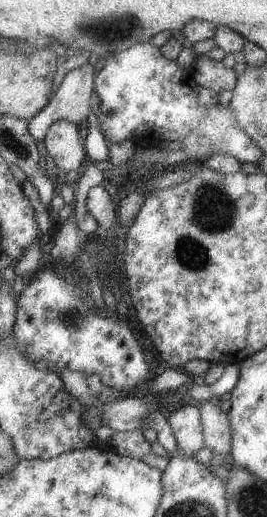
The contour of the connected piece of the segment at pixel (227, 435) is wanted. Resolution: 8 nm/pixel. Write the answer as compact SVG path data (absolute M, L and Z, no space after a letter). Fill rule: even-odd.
M214 399L203 401L200 404L201 415L203 415L205 448L221 453L221 455L231 455L233 453L233 437L231 423L228 415L219 408L219 403L213 405Z

